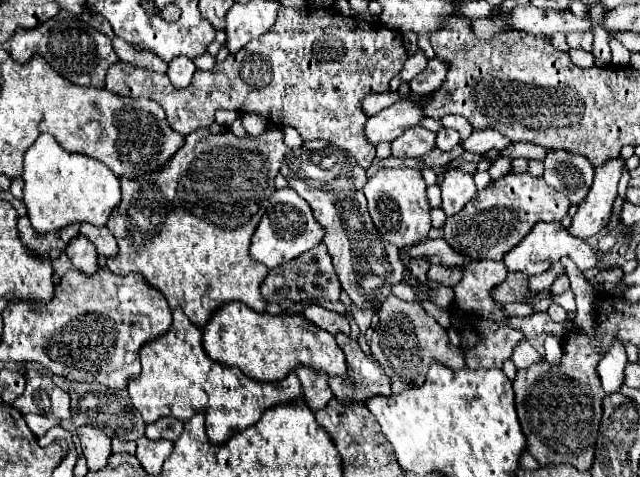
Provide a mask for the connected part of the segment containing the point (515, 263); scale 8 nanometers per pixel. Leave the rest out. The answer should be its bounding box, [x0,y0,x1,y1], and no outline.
[504,222,598,276]

